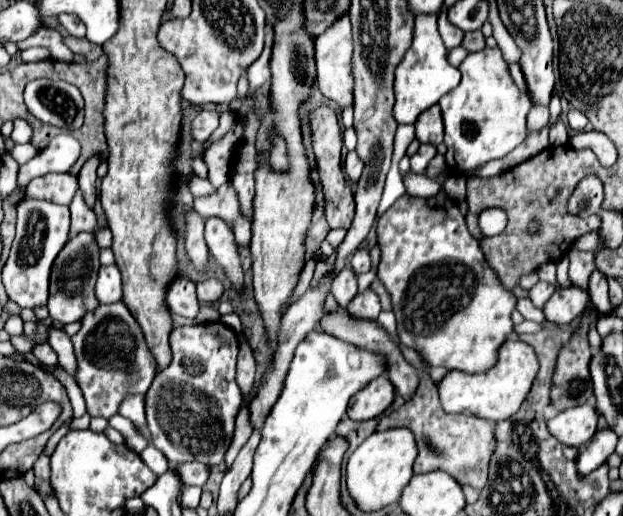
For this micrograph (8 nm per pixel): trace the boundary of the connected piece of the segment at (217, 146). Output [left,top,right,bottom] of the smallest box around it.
[205,121,243,189]

